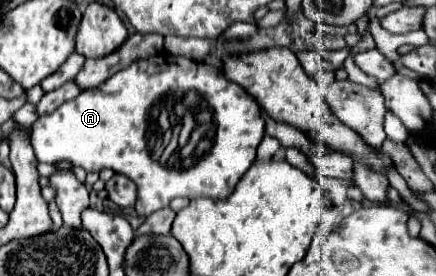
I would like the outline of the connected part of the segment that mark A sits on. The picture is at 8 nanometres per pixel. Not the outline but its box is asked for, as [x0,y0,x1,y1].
[31,53,265,217]

